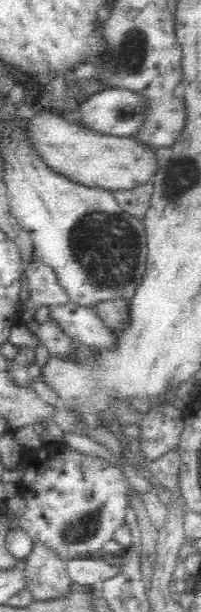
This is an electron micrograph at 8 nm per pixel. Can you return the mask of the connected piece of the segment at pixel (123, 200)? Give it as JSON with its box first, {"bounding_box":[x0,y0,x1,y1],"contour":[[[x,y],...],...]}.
{"bounding_box":[112,181,153,221],"contour":[[[147,181],[130,188],[112,189],[113,195],[119,202],[121,209],[129,212],[141,221],[144,221],[147,210],[150,207],[153,191],[153,181]]]}

